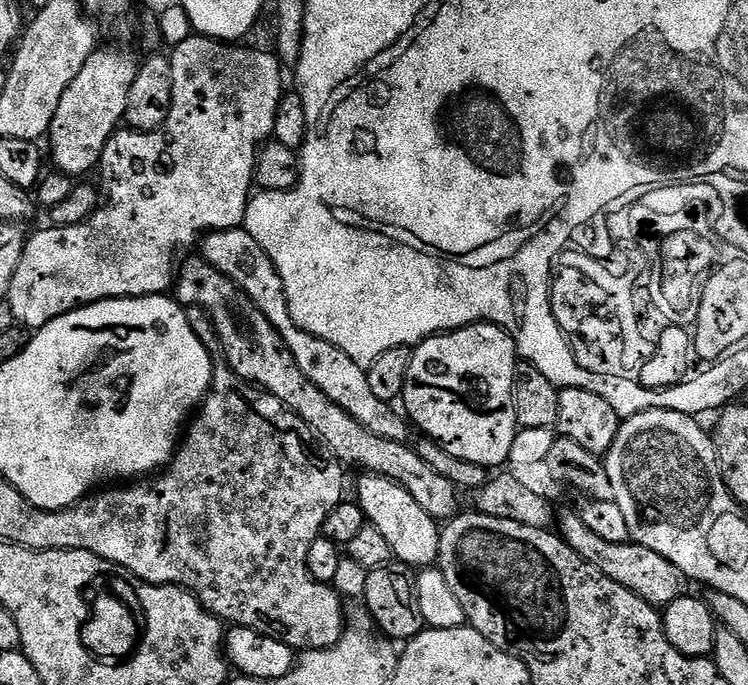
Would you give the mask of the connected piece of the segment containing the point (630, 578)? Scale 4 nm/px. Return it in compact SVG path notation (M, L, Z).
M579 511L564 512L561 516L559 513L558 528L563 535L564 543L569 544L583 560L590 562L590 566L602 570L606 578L614 578L618 586L626 586L626 590L638 594L638 598L642 598L647 604L663 610L675 600L689 595L688 576L682 574L682 570L678 570L678 566L674 566L670 558L662 558L662 554L654 554L654 550L635 542L605 542L599 534L594 534L594 530L590 530L590 526L586 526L586 522L582 522Z

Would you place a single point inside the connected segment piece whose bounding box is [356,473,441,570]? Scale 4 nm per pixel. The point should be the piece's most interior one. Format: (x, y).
(414, 535)

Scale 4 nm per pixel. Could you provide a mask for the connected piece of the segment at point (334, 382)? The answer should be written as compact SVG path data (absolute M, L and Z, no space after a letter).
M243 226L227 228L225 232L207 233L202 240L203 248L202 259L222 274L226 274L226 278L234 281L248 295L250 302L254 302L254 306L258 306L258 310L266 314L270 326L278 330L282 342L286 342L290 354L294 354L298 370L302 370L302 374L306 374L306 378L310 378L310 382L314 382L314 386L318 386L318 390L322 390L322 394L326 394L330 402L338 402L338 406L342 406L342 410L346 410L346 414L350 414L354 422L366 426L370 434L378 434L378 438L390 438L394 442L409 443L409 421L399 411L396 413L392 409L395 407L389 401L374 398L374 390L370 390L366 369L358 366L358 362L354 362L350 354L342 354L338 346L330 346L330 342L297 326L290 314L286 290L282 286L282 278L274 262L268 257L266 250L262 250L262 246L258 246L258 242L250 238Z

